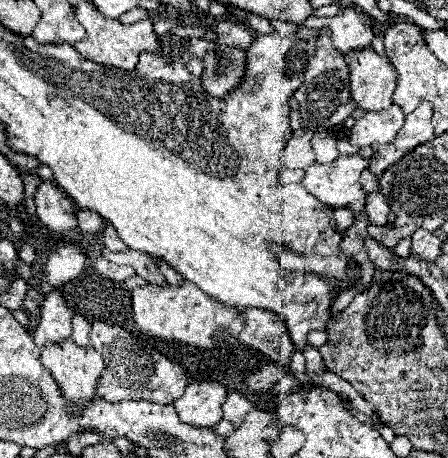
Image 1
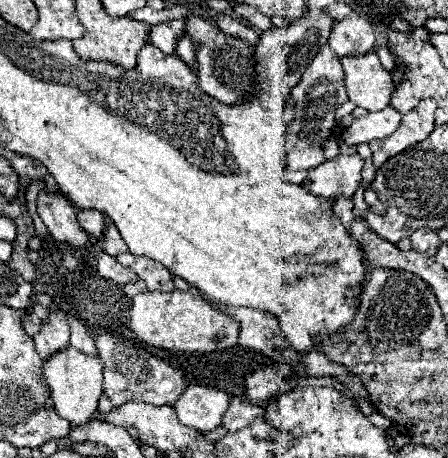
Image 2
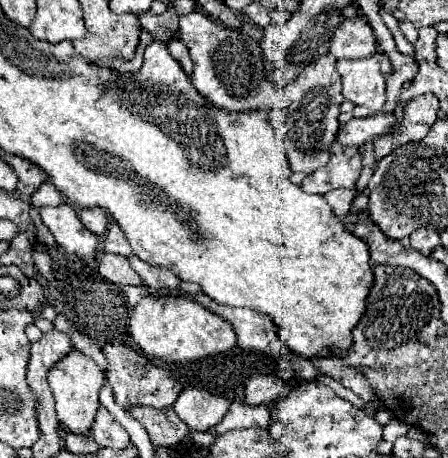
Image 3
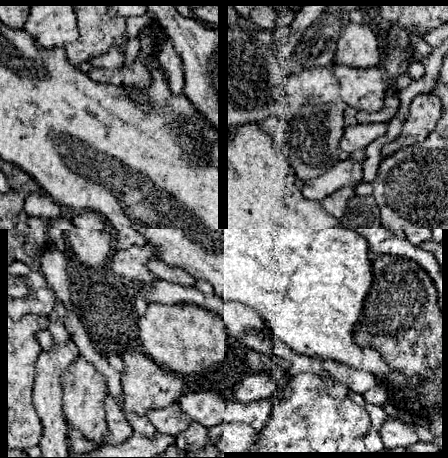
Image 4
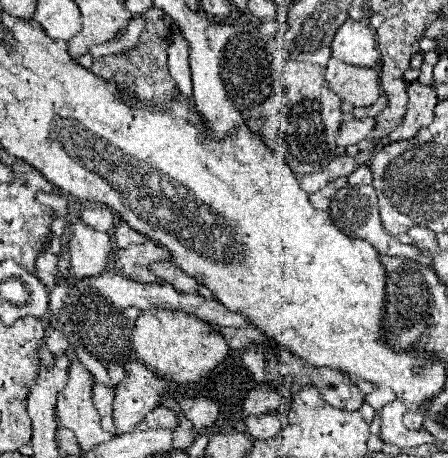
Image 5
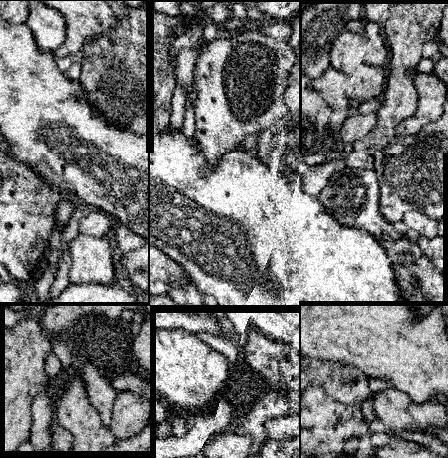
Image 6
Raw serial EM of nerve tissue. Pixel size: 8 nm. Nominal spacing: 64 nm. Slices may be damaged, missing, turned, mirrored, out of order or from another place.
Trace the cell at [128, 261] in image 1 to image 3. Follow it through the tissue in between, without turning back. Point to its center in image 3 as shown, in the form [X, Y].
[156, 277]

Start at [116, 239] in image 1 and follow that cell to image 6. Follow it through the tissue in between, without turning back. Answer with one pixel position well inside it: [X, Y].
[128, 241]

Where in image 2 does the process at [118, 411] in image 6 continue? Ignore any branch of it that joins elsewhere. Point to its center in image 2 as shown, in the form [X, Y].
[133, 375]

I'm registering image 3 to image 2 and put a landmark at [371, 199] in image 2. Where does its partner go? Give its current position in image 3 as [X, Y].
[371, 199]

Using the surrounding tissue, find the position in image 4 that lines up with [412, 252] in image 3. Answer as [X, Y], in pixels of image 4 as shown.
[406, 245]

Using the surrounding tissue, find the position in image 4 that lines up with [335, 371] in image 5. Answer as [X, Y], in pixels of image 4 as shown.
[329, 364]

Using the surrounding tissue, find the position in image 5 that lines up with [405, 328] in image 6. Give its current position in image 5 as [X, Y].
[399, 336]

